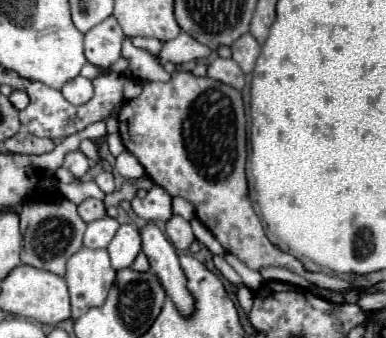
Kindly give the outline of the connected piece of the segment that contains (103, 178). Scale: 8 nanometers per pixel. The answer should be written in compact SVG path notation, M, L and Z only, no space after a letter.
M100 172L100 174L96 176L96 184L98 184L106 194L110 194L110 192L116 190L116 188L114 188L114 176L112 176L112 172Z

